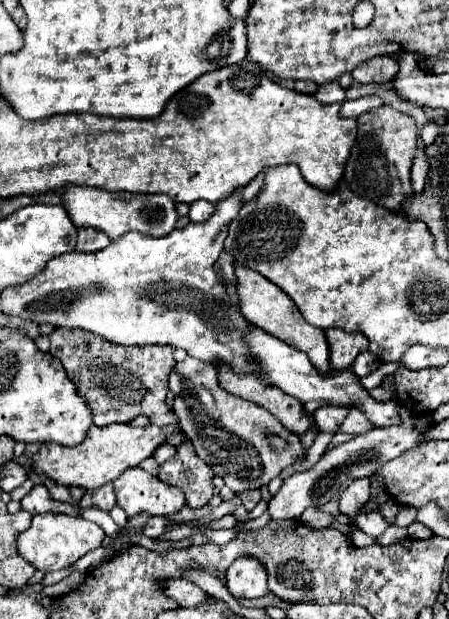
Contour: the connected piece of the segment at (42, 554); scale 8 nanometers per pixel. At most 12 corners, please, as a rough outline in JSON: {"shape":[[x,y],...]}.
{"shape":[[33,515],[17,551],[35,569],[65,569],[101,547],[99,525]]}

